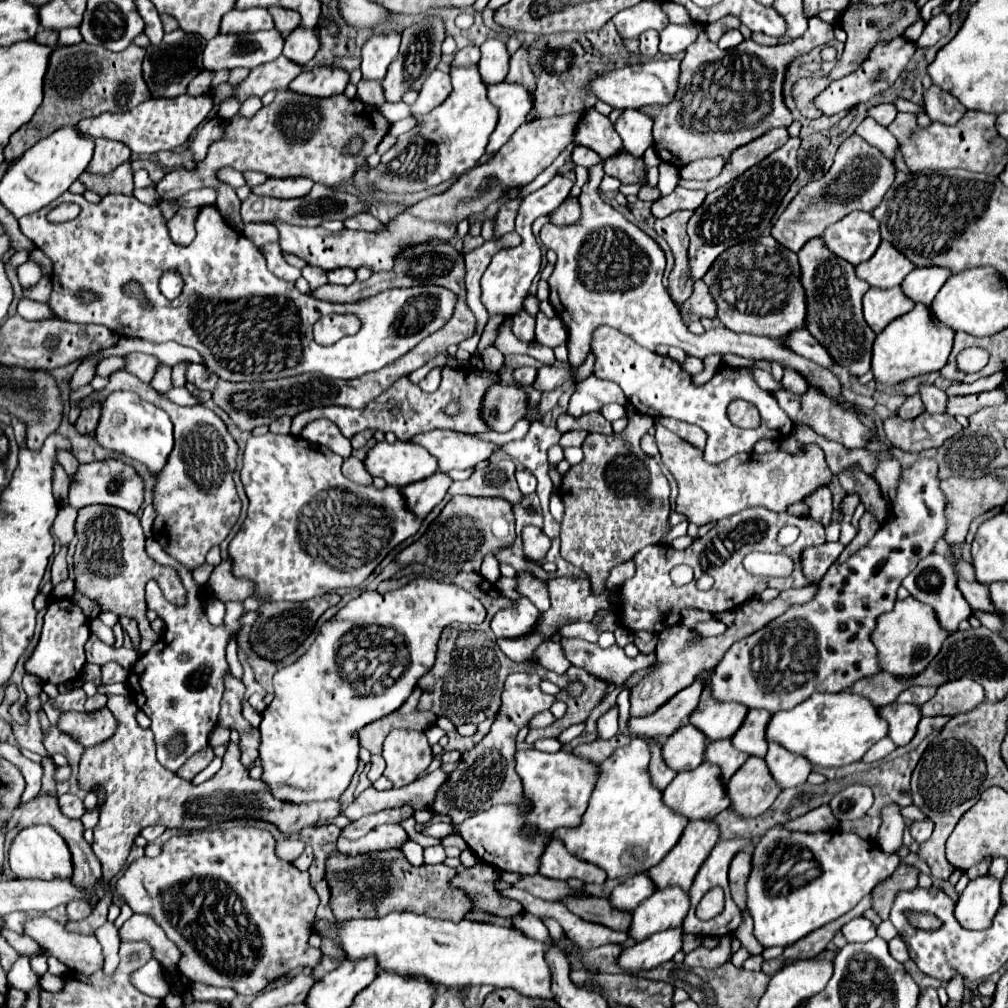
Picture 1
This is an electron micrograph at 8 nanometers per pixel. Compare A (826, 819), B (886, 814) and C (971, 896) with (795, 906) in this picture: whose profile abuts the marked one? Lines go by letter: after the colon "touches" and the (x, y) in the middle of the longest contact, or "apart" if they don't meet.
A: touches (809, 831)
B: touches (884, 849)
C: apart

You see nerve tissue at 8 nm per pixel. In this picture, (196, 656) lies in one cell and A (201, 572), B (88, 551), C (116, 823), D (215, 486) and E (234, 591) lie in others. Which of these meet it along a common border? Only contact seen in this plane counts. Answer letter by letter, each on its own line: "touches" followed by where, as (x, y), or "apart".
A: touches (194, 581)
B: touches (175, 572)
C: touches (155, 753)
D: touches (171, 556)
E: touches (233, 601)

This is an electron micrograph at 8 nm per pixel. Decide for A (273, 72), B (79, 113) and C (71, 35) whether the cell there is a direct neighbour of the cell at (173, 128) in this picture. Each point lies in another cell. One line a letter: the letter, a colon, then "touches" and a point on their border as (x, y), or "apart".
A: touches (210, 97)
B: touches (114, 112)
C: apart

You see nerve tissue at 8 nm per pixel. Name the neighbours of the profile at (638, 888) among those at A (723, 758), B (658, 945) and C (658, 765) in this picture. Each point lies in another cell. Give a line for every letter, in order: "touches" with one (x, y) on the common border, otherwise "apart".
A: apart
B: apart
C: apart

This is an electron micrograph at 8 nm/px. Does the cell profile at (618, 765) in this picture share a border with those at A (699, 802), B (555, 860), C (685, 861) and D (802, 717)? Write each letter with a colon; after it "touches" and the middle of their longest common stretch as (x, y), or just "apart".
A: touches (671, 809)
B: touches (579, 857)
C: touches (670, 850)
D: apart

